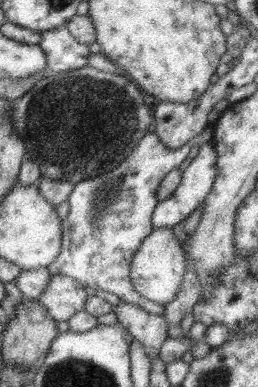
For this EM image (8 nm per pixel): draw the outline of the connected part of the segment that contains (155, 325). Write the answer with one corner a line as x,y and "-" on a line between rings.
123,300
112,308
117,315
118,323
139,341
151,361
159,356
161,345
168,338
169,325
166,317
147,313
137,304
130,304

